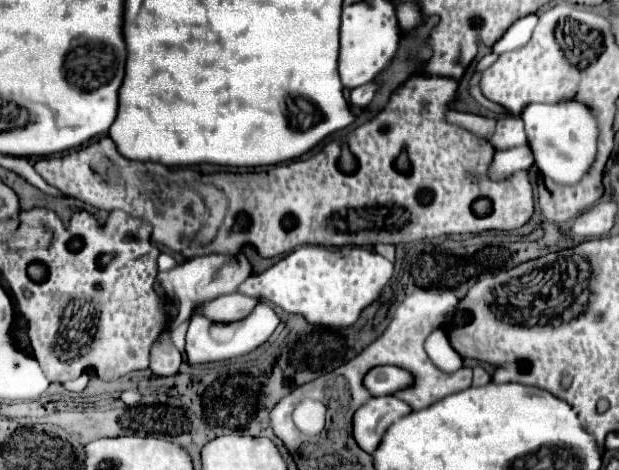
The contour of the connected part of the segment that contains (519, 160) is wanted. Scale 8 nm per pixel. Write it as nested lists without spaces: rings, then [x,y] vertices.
[[[528,146],[500,150],[500,152],[496,152],[494,162],[490,166],[490,176],[492,176],[492,180],[500,180],[518,170],[528,170],[532,164],[534,164],[534,156]]]

